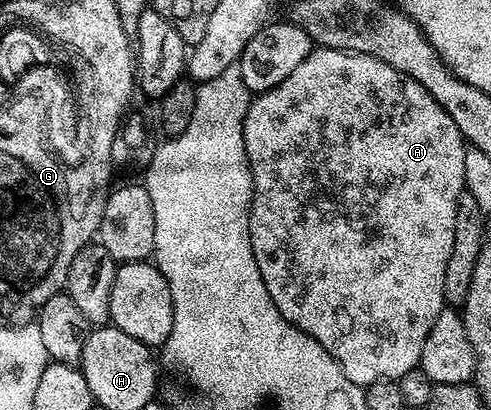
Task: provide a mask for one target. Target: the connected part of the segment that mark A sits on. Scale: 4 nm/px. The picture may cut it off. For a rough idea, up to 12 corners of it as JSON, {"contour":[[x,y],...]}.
{"contour":[[376,56],[251,101],[276,308],[363,388],[446,306],[468,143]]}

